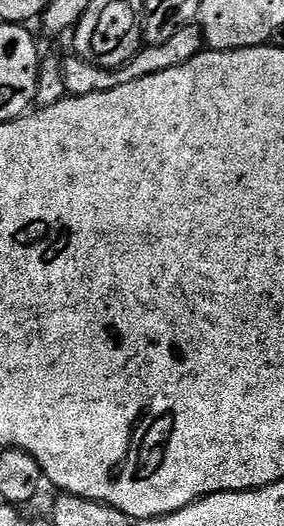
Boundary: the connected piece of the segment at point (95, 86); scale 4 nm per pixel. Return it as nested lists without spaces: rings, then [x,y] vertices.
[[[191,24],[180,28],[180,32],[176,32],[171,39],[164,40],[164,44],[143,45],[142,49],[132,56],[132,60],[114,70],[97,66],[77,56],[63,57],[62,75],[67,95],[92,96],[92,92],[108,92],[112,88],[120,88],[120,84],[132,84],[132,80],[144,80],[144,76],[156,76],[156,72],[168,72],[168,68],[180,68],[180,64],[188,64],[192,56],[202,53],[205,46],[206,37],[202,34],[201,25]]]

